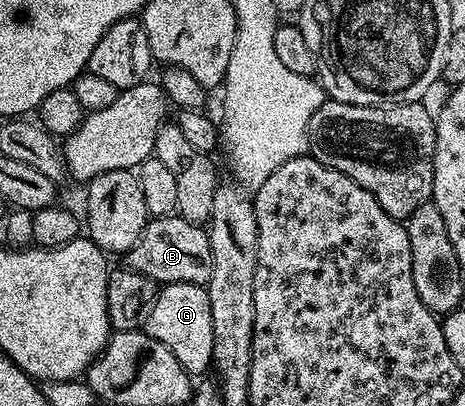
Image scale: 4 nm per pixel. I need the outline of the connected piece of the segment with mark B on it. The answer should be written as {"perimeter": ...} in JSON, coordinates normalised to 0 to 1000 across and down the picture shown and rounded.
{"perimeter":[[[378,525],[318,537],[303,584],[269,623],[271,655],[320,682],[338,702],[426,697],[443,702],[454,680],[458,623],[443,567]]]}

